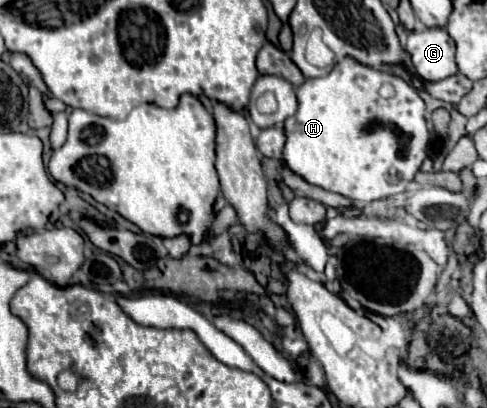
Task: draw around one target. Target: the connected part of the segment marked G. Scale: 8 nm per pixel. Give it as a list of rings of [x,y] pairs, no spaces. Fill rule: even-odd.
[[[445,28],[407,32],[407,52],[415,72],[425,82],[439,82],[457,74],[455,42]]]

